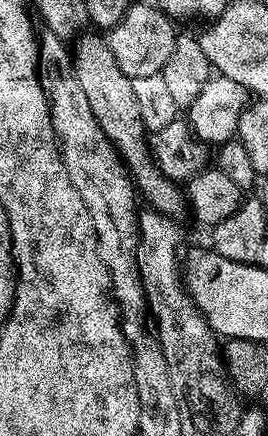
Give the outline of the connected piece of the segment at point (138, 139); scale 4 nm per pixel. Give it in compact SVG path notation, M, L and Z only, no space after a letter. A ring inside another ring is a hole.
M105 37L80 38L72 46L72 65L80 89L92 108L92 116L96 116L100 128L104 128L104 136L108 136L119 158L130 171L137 193L144 200L146 197L145 203L172 219L181 219L181 214L186 214L188 210L187 195L175 179L164 176L154 165L154 155L150 153L148 145L148 131L144 120L140 120L136 96L132 93L132 78L120 72L120 64L116 64L116 56L112 56L109 41Z

